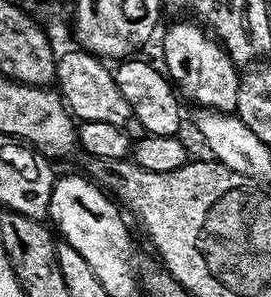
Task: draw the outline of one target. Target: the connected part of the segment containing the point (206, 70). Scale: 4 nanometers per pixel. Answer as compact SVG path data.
M177 20L165 34L164 69L168 77L182 91L185 89L197 101L195 103L202 107L212 107L216 111L224 112L236 111L241 83L239 68L206 27L193 20L181 21L185 20Z

